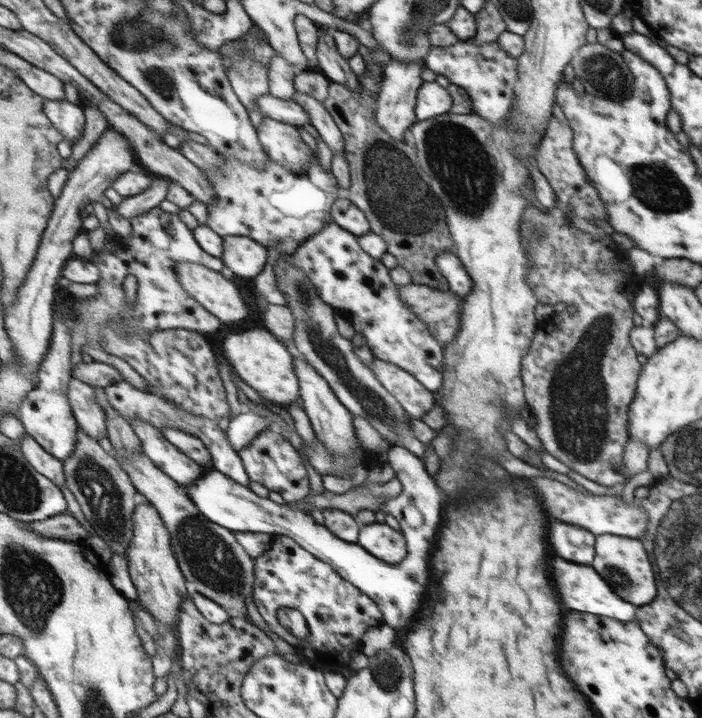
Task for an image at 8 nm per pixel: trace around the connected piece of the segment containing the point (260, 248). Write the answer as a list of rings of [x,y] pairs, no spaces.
[[[226,237],[223,259],[232,274],[256,278],[268,264],[268,247],[251,237]]]

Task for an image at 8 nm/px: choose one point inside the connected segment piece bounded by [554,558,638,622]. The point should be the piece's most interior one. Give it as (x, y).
(582, 589)

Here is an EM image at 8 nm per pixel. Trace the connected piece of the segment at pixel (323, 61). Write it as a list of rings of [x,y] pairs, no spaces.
[[[319,26],[318,36],[317,59],[323,75],[332,83],[345,85],[348,88],[353,88],[354,91],[358,91],[361,82],[352,72],[349,59],[344,58],[338,52],[330,31]]]

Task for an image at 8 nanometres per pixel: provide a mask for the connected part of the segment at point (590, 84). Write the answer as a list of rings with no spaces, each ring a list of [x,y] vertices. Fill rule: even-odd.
[[[598,41],[582,45],[578,52],[573,54],[571,64],[575,77],[584,86],[585,93],[592,94],[597,98],[612,99],[614,102],[626,101],[632,95],[634,77],[626,61],[619,52],[608,49]]]

